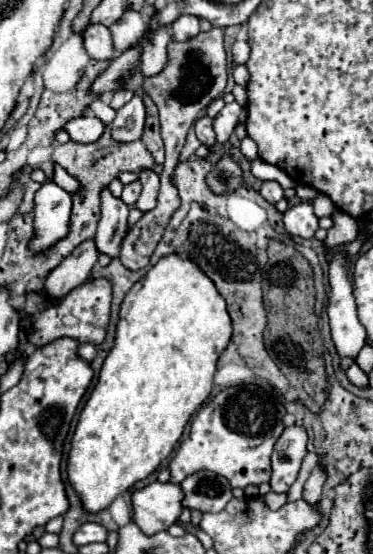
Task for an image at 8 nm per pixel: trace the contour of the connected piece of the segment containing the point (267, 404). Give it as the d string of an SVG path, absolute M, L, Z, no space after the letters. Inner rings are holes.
M254 384L224 388L208 404L204 404L192 420L190 438L184 440L170 460L170 482L180 484L188 474L210 470L224 476L232 488L260 486L270 480L270 454L280 438L286 410L284 406Z

